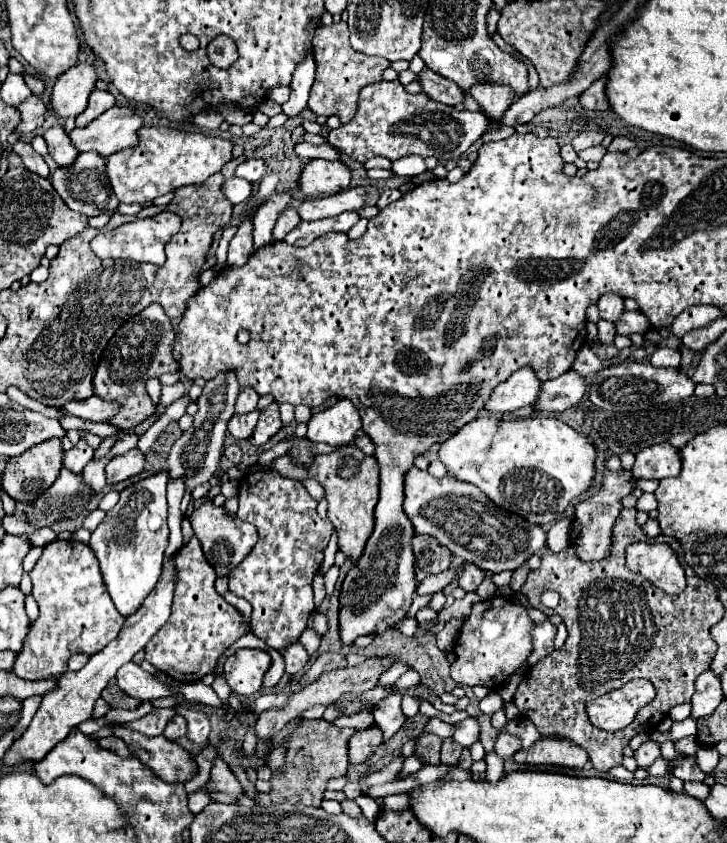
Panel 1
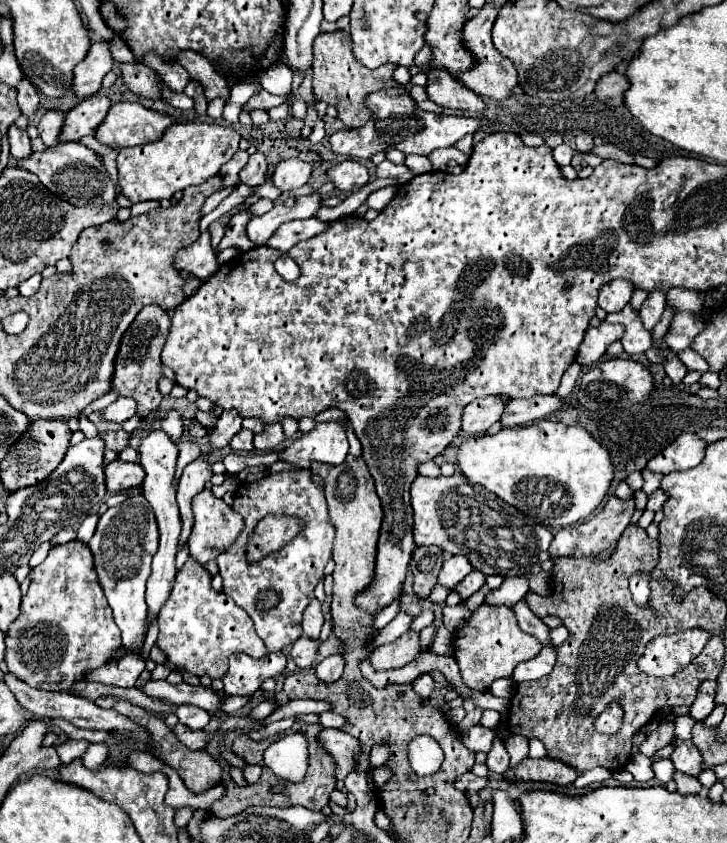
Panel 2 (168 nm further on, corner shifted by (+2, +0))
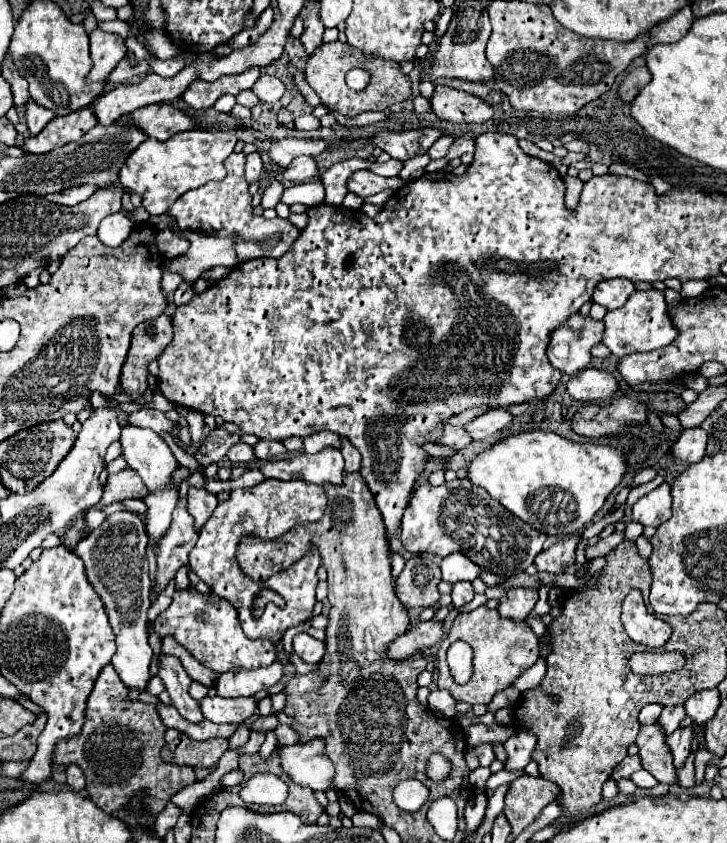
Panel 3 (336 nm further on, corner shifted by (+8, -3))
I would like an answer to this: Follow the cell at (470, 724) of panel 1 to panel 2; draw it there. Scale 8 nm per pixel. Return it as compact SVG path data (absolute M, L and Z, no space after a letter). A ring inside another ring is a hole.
M475 725L475 727L471 727L469 731L463 733L465 747L471 749L473 753L477 753L477 751L489 753L489 749L493 747L493 739L495 739L495 731L487 729L483 725Z

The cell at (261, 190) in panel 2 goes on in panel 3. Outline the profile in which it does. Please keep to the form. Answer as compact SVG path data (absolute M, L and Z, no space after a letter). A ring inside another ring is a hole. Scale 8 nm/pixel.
M315 180L289 186L281 194L281 202L289 204L289 206L295 204L295 202L301 202L305 206L315 206L315 204L321 204L323 200L325 200L323 184L321 182L315 182Z

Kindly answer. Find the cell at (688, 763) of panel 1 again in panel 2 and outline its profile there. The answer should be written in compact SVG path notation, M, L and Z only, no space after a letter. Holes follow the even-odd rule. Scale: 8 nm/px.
M677 739L673 741L675 749L671 753L671 761L675 765L675 769L697 777L703 769L701 769L701 753L699 749L693 745L693 741L685 741L685 739Z

